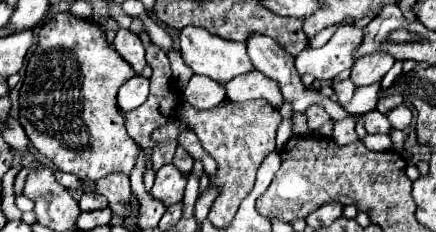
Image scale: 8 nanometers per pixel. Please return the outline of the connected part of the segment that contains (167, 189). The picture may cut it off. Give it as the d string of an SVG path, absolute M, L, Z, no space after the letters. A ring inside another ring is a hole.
M166 165L156 173L156 181L150 195L160 199L164 205L172 205L182 199L184 187L186 187L186 177L174 165Z

